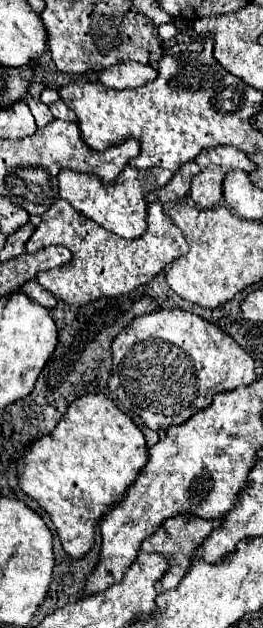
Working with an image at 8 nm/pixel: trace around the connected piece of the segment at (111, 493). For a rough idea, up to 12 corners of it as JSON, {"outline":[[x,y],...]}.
{"outline":[[108,396],[72,402],[20,458],[20,488],[82,558],[146,466]]}

